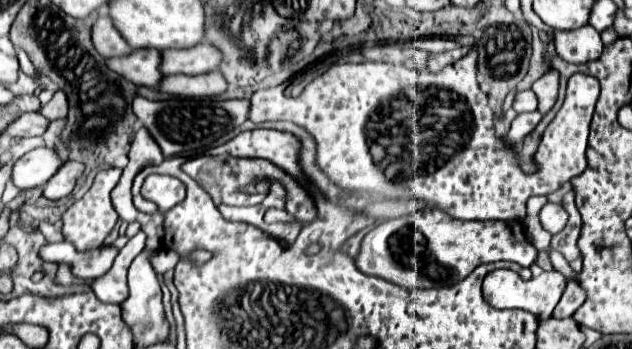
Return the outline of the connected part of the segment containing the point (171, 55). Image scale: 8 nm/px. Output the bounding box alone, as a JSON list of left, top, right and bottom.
[161,43,221,75]

